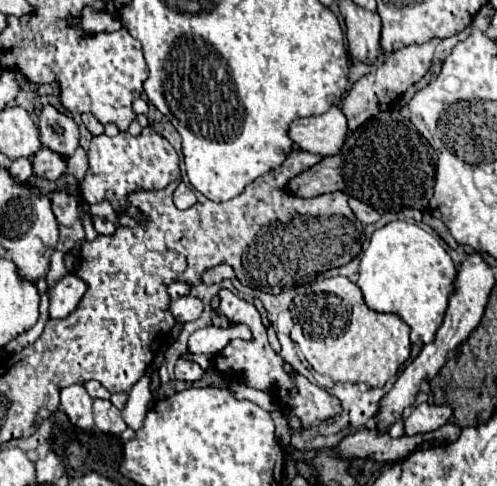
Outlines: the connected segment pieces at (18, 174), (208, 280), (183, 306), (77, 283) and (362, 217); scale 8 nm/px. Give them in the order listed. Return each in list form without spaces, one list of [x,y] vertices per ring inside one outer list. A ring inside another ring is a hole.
[[[21,157],[21,159],[15,159],[13,165],[9,167],[9,173],[13,175],[13,179],[25,183],[31,175],[33,175],[33,159],[31,157]]]
[[[217,265],[217,267],[203,273],[203,283],[205,285],[219,285],[221,281],[233,279],[233,277],[235,275],[233,275],[233,269],[229,265]]]
[[[191,295],[179,297],[171,301],[171,313],[177,321],[181,323],[189,323],[189,321],[197,321],[203,313],[203,301]]]
[[[67,273],[53,289],[51,289],[51,305],[49,305],[49,315],[53,319],[67,317],[81,301],[85,295],[85,281],[81,281],[75,273]]]
[[[349,199],[349,207],[351,207],[351,211],[355,213],[355,217],[357,217],[357,219],[359,219],[363,225],[375,223],[375,221],[379,219],[379,213],[377,213],[373,207],[369,207],[367,203],[363,203],[363,201]]]

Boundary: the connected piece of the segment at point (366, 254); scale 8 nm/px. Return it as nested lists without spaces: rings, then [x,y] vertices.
[[[391,221],[377,229],[361,255],[357,287],[373,311],[395,313],[411,327],[411,341],[431,343],[443,323],[447,297],[453,291],[455,265],[439,239],[407,221]]]

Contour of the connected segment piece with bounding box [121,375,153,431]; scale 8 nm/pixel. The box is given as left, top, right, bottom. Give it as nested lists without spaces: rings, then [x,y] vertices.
[[[145,375],[129,391],[129,399],[127,399],[127,403],[121,411],[123,421],[133,431],[137,431],[137,429],[143,427],[143,419],[145,419],[145,415],[151,407],[153,407],[153,395],[151,395],[151,389],[149,389],[149,375]]]

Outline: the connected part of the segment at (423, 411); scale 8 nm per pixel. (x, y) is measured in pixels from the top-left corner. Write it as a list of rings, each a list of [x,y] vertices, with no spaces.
[[[421,403],[413,409],[413,413],[405,419],[405,435],[429,433],[453,419],[453,409],[449,405],[427,405]]]

